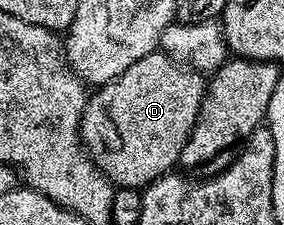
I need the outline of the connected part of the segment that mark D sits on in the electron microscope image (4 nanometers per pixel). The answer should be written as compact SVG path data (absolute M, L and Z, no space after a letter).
M157 49L134 61L130 69L126 69L109 83L93 90L82 113L80 137L104 176L117 188L143 189L160 176L169 174L179 164L182 149L194 129L204 100L205 86L206 79L201 72L177 63L175 59Z

